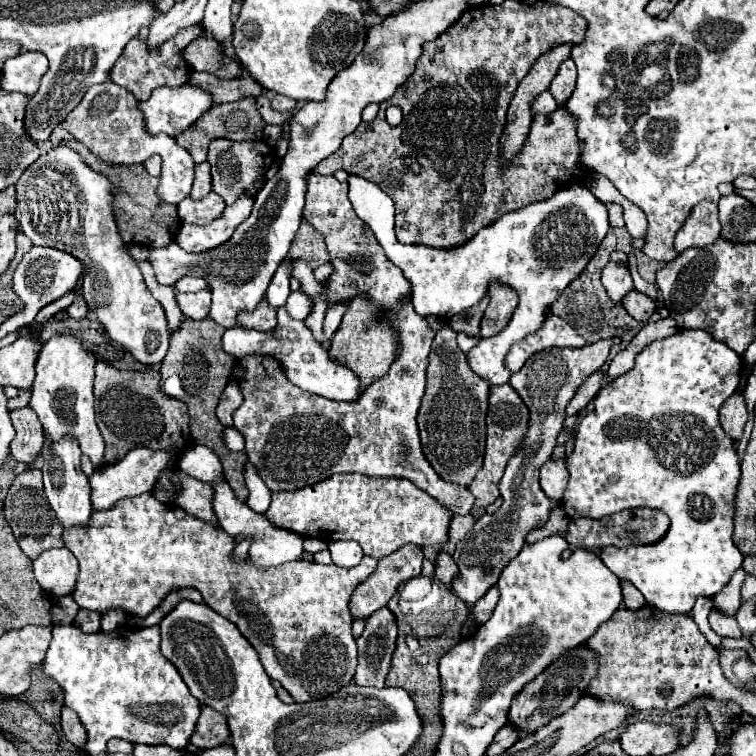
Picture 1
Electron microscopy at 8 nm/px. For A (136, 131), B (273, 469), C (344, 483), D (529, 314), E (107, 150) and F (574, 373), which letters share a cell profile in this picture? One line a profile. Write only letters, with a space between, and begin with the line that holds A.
A E
B
C
D
F

